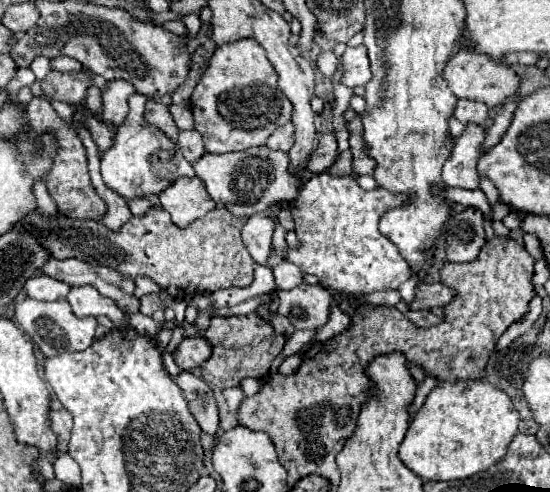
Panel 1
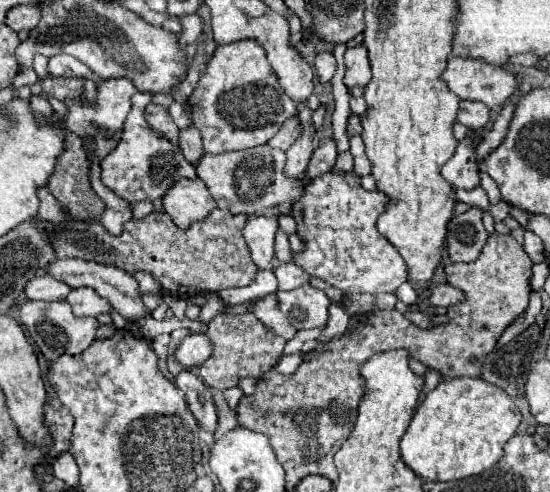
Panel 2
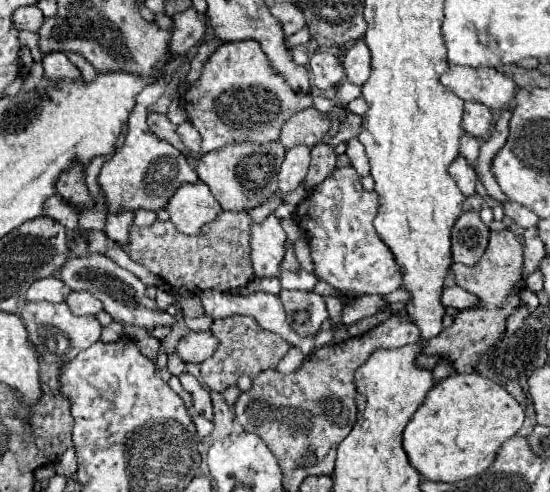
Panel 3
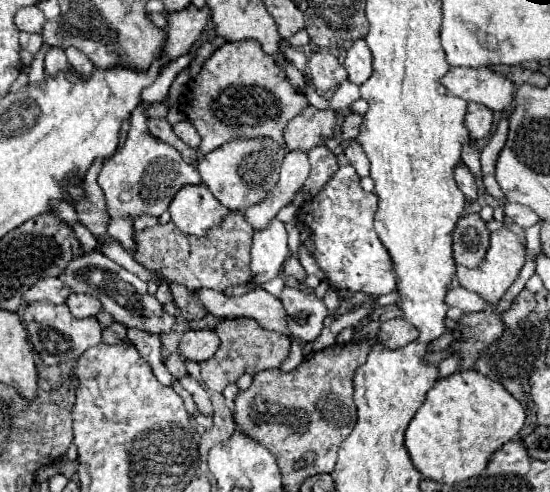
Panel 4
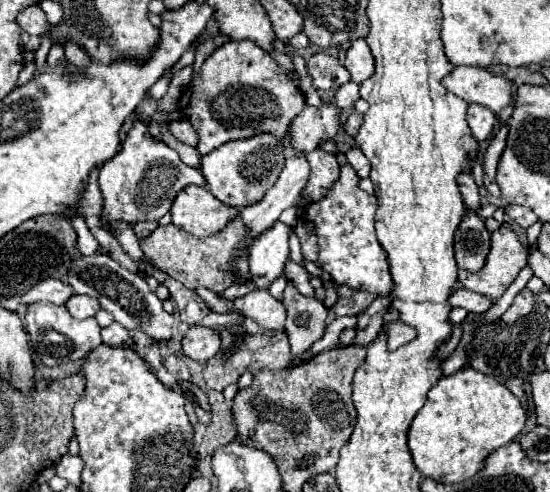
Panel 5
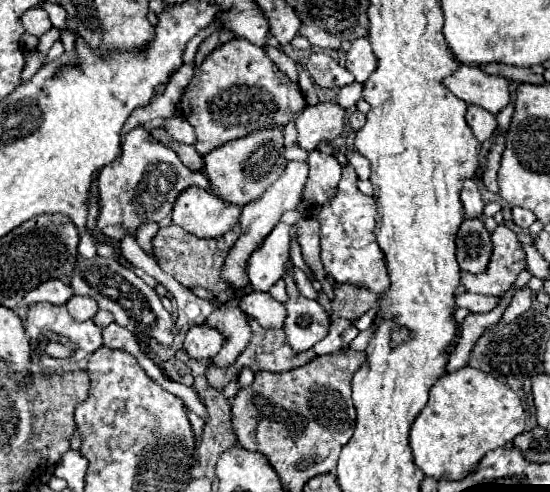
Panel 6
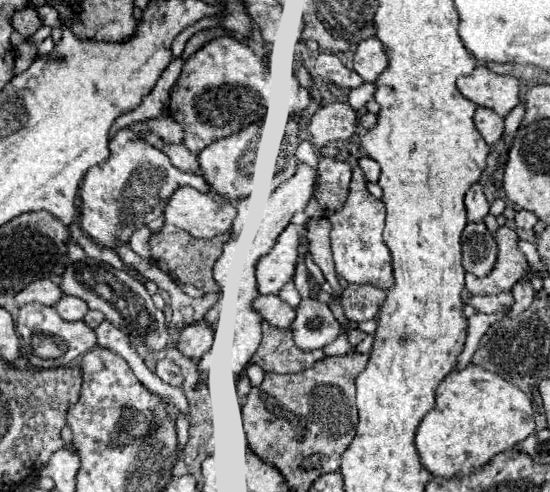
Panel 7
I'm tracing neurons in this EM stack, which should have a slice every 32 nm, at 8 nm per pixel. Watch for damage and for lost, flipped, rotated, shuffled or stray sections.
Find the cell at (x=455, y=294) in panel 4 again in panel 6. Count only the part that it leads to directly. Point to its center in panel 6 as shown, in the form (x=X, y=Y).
(x=476, y=303)

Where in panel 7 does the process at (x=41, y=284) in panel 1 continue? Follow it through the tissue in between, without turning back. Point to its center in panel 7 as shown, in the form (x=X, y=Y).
(x=44, y=292)

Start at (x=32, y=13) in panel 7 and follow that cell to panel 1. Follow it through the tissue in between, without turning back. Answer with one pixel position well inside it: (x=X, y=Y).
(x=21, y=17)

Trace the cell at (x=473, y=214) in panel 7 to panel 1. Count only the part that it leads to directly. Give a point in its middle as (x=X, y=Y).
(x=461, y=171)

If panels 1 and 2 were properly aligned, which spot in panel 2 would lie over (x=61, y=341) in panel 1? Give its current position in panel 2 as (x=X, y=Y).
(x=61, y=341)

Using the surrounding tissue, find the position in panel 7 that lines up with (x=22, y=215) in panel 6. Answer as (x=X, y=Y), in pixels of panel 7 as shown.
(x=7, y=214)

